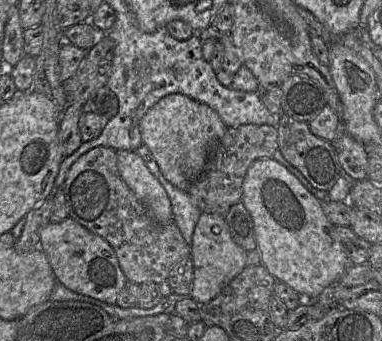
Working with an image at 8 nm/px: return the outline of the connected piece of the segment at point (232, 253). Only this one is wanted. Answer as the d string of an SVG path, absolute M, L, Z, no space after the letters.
M201 213L191 243L194 278L190 297L198 304L205 304L217 297L222 289L246 267L246 253L247 251L232 239L225 216Z

